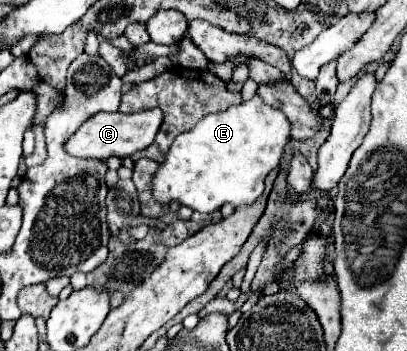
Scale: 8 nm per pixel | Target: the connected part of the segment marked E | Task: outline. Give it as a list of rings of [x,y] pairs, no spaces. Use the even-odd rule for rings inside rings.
[[[255,95],[251,101],[203,117],[191,131],[181,133],[155,175],[153,195],[159,203],[177,199],[181,205],[201,213],[217,211],[225,203],[235,207],[251,205],[261,197],[269,171],[279,167],[289,141],[291,121],[287,115],[261,103]]]

